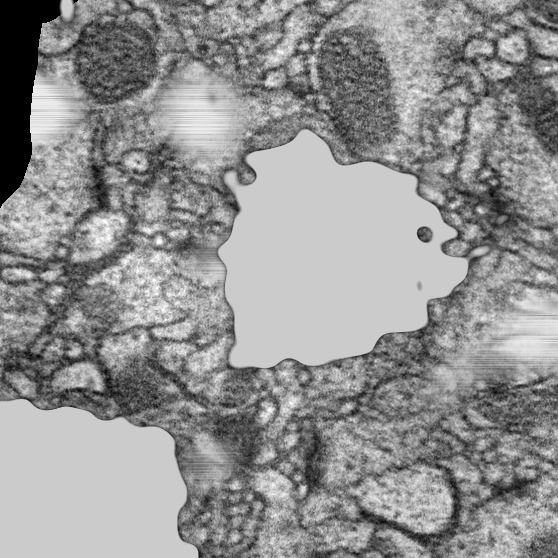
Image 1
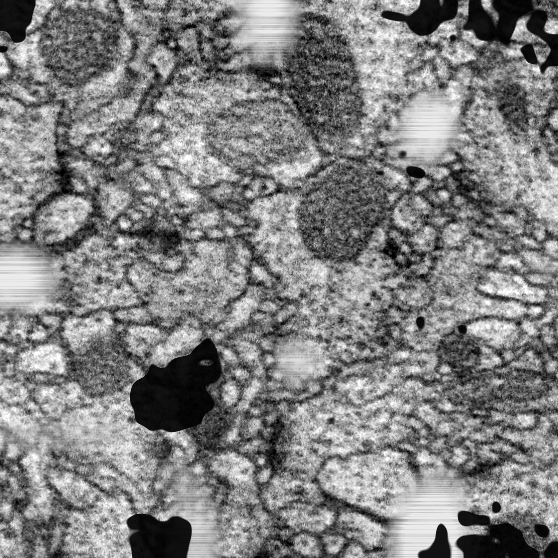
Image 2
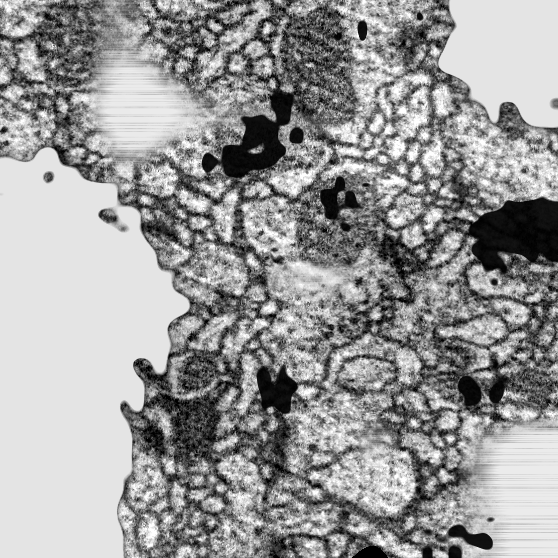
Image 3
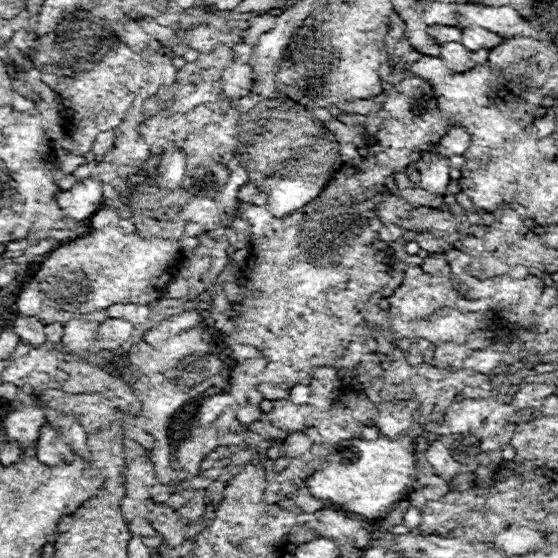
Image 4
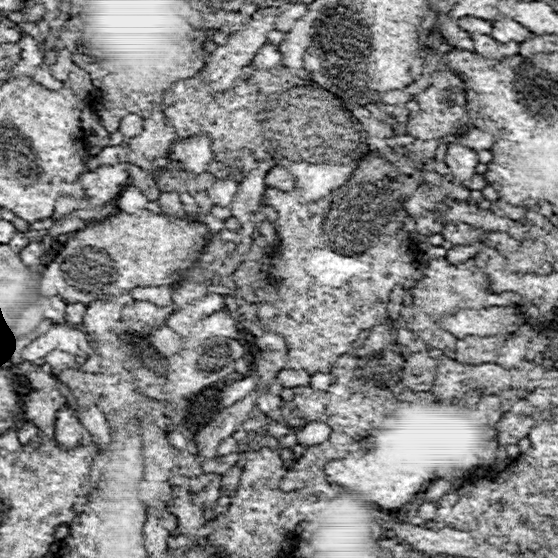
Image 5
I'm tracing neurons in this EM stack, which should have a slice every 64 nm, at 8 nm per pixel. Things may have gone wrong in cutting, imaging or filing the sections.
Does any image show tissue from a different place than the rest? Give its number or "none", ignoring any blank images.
none

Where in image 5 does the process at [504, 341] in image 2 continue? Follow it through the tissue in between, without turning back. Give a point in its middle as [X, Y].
[493, 321]

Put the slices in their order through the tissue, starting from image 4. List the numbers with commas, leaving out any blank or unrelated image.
4, 5, 3, 1, 2

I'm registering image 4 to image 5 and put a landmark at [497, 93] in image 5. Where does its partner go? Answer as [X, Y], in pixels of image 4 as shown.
[468, 99]

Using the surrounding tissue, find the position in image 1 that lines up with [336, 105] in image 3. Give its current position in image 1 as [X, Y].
[372, 122]

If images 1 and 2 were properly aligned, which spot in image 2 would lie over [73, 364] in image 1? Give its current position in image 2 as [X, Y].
[36, 347]

